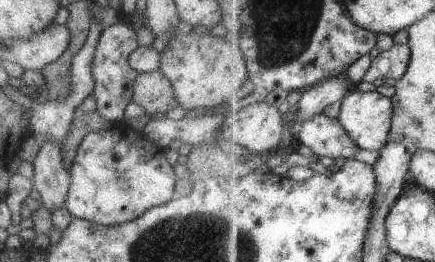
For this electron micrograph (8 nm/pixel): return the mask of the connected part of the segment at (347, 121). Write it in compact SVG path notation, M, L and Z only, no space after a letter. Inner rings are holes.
M376 91L350 92L342 100L340 122L360 148L377 150L387 146L395 106L393 100Z

